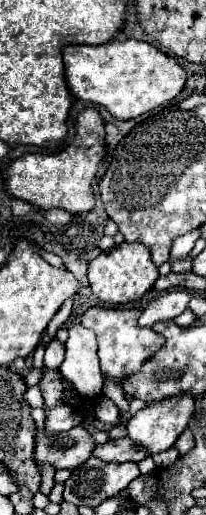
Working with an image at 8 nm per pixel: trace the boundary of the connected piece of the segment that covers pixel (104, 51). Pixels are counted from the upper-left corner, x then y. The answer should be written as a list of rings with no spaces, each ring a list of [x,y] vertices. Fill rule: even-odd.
[[[116,40],[106,44],[70,44],[62,48],[64,78],[74,98],[104,106],[116,120],[130,120],[176,98],[186,84],[186,72],[168,54],[140,40]]]

